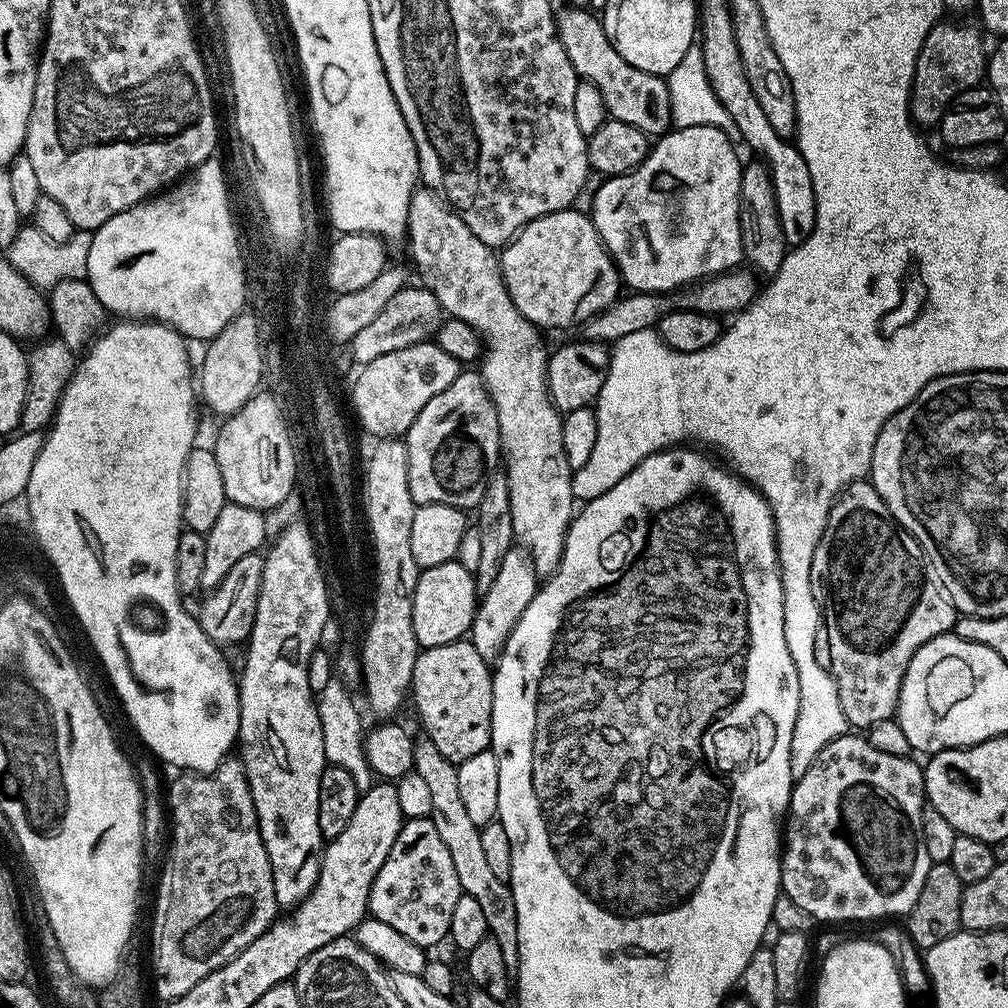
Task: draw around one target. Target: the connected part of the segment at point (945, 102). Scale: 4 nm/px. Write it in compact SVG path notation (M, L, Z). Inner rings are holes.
M938 22L926 34L922 50L916 59L912 90L908 94L908 111L921 129L939 125L944 111L959 92L975 88L986 76L986 52L981 29L972 24L944 24Z

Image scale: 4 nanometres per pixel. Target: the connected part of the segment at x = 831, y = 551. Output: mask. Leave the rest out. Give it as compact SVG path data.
M867 479L856 480L848 485L835 500L832 501L832 509L826 522L826 530L818 542L818 550L814 550L814 566L812 567L812 585L816 588L816 598L820 602L822 613L822 632L828 636L828 656L826 652L826 664L838 686L838 700L842 702L842 714L846 714L849 725L856 730L867 730L874 726L874 722L891 720L895 717L896 707L900 704L900 687L904 681L906 670L910 666L910 658L914 658L916 651L926 642L930 642L935 636L951 633L955 629L958 613L954 606L954 598L942 582L938 569L934 562L930 562L928 555L922 550L920 543L905 530L890 514L886 502L876 493L876 487Z

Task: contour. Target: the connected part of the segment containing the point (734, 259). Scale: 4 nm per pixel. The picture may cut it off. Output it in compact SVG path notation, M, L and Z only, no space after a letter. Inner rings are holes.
M686 126L673 127L663 133L649 147L646 158L634 170L621 176L610 176L603 181L600 189L594 194L591 218L598 234L604 243L604 249L612 255L616 269L620 272L620 279L633 292L674 292L707 280L709 276L718 276L721 272L730 272L737 267L736 263L744 260L744 247L742 246L742 230L740 229L740 170L742 159L732 145L732 136L722 134L714 126Z

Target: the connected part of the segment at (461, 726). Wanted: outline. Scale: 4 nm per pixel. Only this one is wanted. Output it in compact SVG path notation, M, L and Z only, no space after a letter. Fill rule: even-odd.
M461 638L446 646L423 649L414 662L410 700L416 703L423 735L453 764L458 766L466 758L474 758L474 754L489 751L492 743L492 672L489 661L474 650L471 639Z

